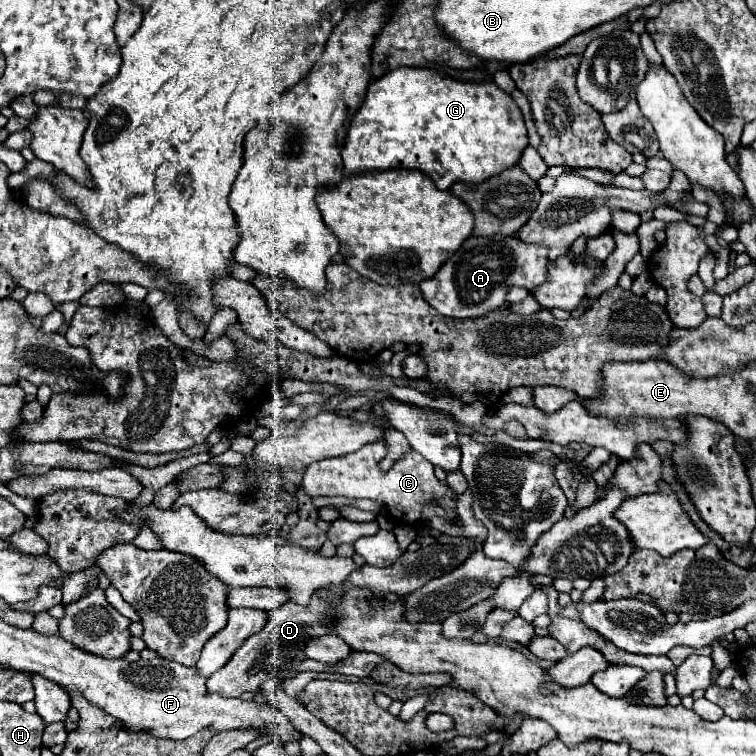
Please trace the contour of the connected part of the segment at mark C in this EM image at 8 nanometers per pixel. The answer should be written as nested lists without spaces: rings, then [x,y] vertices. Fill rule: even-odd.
[[[384,440],[370,442],[362,446],[360,450],[314,462],[304,472],[304,492],[310,496],[346,496],[346,498],[370,498],[376,502],[382,502],[392,518],[400,524],[425,523],[434,516],[444,518],[448,522],[454,522],[458,518],[456,504],[458,504],[458,492],[454,492],[448,482],[442,482],[434,476],[434,468],[428,460],[424,460],[422,454],[416,450],[408,450],[404,458],[394,462],[394,466],[384,474],[378,468],[378,462],[388,454],[388,446]]]

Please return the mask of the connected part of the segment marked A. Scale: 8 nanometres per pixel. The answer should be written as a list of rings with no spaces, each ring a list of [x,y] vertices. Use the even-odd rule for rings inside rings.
[[[470,236],[456,254],[432,276],[420,282],[422,296],[442,316],[478,318],[504,306],[512,286],[534,290],[548,280],[548,246],[528,244],[518,236]]]

